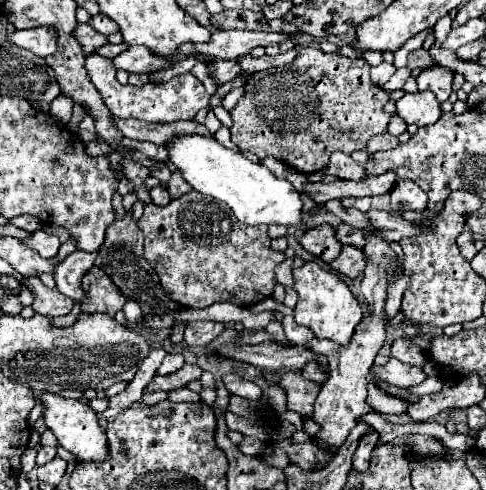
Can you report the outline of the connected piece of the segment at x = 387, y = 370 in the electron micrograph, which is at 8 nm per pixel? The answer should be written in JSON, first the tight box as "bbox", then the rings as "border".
{"bbox":[370,356,426,388],"border":[[[390,356],[390,360],[384,366],[372,366],[370,372],[374,374],[374,378],[378,378],[382,382],[388,382],[388,384],[394,384],[398,388],[418,386],[420,382],[426,380],[426,374],[422,372],[422,368],[402,364],[394,356]]]}

